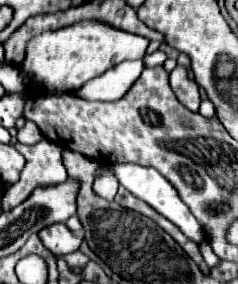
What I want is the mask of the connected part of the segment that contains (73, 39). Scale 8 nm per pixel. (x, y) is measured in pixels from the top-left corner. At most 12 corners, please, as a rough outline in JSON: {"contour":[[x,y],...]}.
{"contour":[[102,22],[42,32],[22,70],[48,92],[70,92],[148,38]]}

